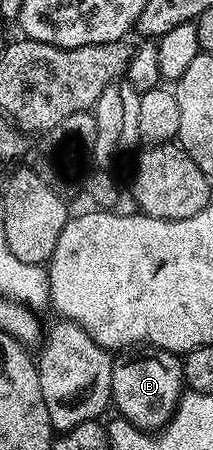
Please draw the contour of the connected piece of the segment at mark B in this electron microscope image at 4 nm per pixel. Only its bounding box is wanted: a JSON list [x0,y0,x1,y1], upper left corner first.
[111,345,185,431]

